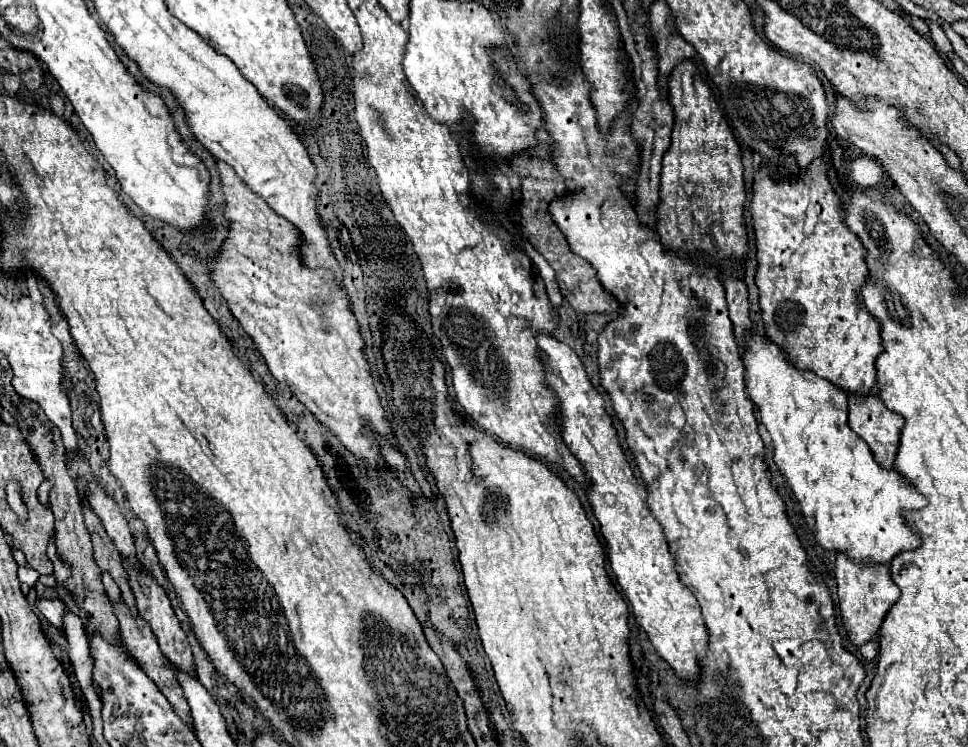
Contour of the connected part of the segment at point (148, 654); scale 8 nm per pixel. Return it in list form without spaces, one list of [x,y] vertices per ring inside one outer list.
[[[124,600],[114,602],[112,608],[114,608],[114,614],[116,614],[118,624],[120,624],[120,626],[118,626],[118,634],[120,634],[122,642],[124,642],[124,646],[128,648],[128,652],[134,656],[134,660],[136,660],[138,664],[142,664],[142,668],[146,670],[146,674],[158,684],[158,688],[162,690],[162,694],[164,694],[164,696],[170,700],[170,704],[176,708],[178,716],[180,716],[184,722],[192,724],[192,720],[190,720],[190,708],[188,708],[188,704],[186,704],[186,700],[184,700],[184,694],[182,694],[182,688],[180,688],[180,684],[178,684],[178,680],[176,680],[176,672],[174,672],[172,664],[162,656],[162,652],[160,652],[160,648],[158,648],[158,642],[156,642],[156,636],[152,634],[152,630],[150,630],[150,626],[146,624],[146,620],[144,620],[140,614],[134,616],[134,614],[126,608]]]

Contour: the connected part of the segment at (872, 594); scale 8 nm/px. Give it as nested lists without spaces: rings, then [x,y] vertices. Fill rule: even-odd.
[[[836,556],[836,582],[838,598],[844,626],[850,634],[850,640],[856,646],[862,646],[874,636],[874,630],[880,630],[886,612],[896,604],[900,592],[898,586],[890,580],[890,570],[884,564],[854,564],[850,556]]]

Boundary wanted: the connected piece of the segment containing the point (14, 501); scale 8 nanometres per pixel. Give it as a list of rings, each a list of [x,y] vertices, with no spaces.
[[[12,480],[6,482],[6,502],[10,504],[10,508],[14,510],[14,514],[18,516],[18,520],[26,522],[28,520],[28,506],[22,500],[20,492],[22,492],[22,486],[18,482],[12,482]]]

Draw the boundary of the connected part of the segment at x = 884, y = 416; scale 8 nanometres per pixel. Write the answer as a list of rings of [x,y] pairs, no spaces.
[[[852,394],[848,404],[850,428],[870,446],[876,462],[882,468],[894,468],[900,430],[904,426],[902,416],[890,412],[882,404],[882,398],[872,394]]]

